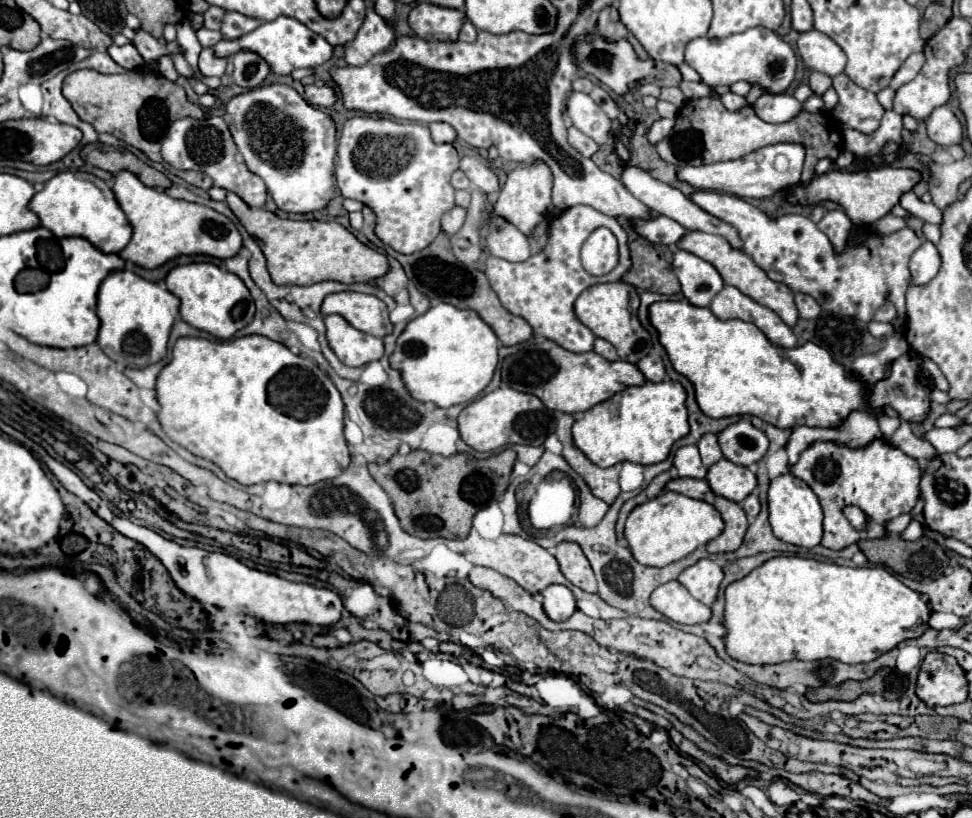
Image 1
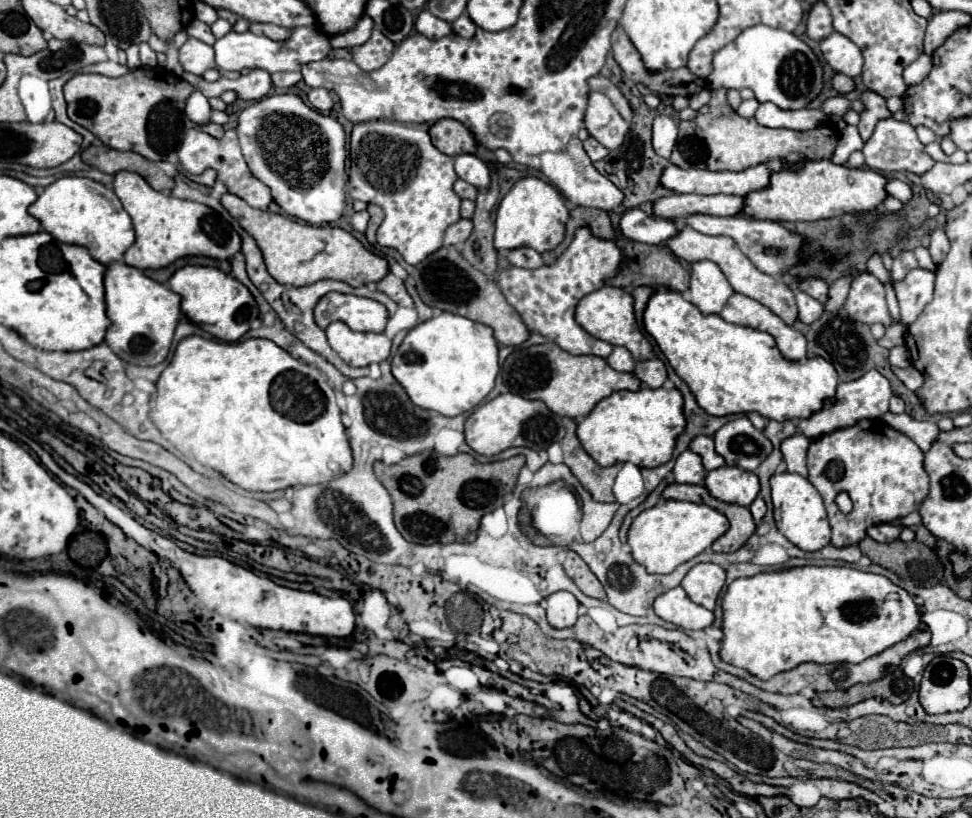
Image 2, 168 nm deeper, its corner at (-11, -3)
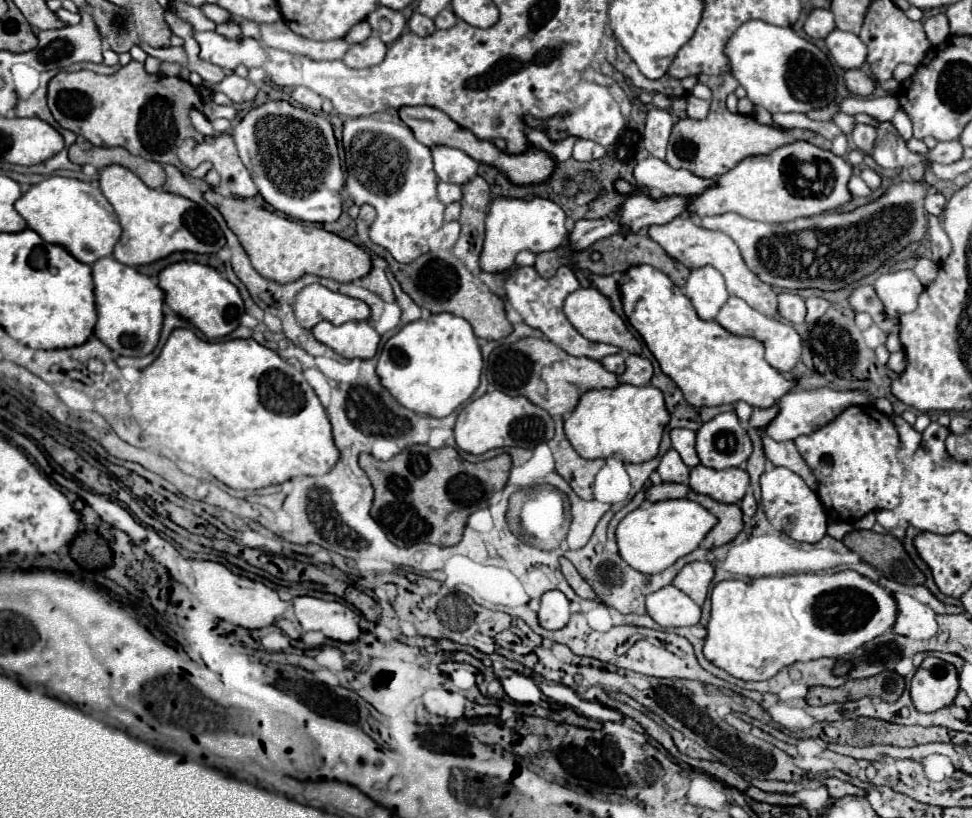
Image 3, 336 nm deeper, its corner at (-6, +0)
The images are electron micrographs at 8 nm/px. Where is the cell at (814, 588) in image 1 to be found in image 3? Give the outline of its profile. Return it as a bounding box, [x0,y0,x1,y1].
[704,571,896,681]

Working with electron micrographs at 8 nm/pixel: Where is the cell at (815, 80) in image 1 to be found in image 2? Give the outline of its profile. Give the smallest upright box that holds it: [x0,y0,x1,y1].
[833,74,853,94]

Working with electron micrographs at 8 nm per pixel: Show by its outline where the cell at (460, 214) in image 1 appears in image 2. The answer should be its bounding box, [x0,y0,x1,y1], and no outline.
[445,218,473,246]

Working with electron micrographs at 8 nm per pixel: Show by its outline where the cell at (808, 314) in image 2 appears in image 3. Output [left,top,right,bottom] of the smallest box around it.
[778,291,806,323]

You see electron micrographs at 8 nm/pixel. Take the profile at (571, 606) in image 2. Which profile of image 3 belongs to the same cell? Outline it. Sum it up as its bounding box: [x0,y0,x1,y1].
[538,591,570,629]

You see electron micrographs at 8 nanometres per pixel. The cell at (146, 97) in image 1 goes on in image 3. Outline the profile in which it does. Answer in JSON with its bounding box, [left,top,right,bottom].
[48,61,210,179]

